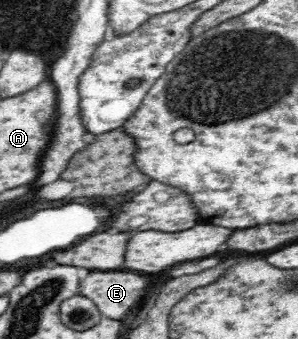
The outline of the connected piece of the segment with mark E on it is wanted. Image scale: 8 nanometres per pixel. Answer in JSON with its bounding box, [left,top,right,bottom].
[79,271,149,320]

